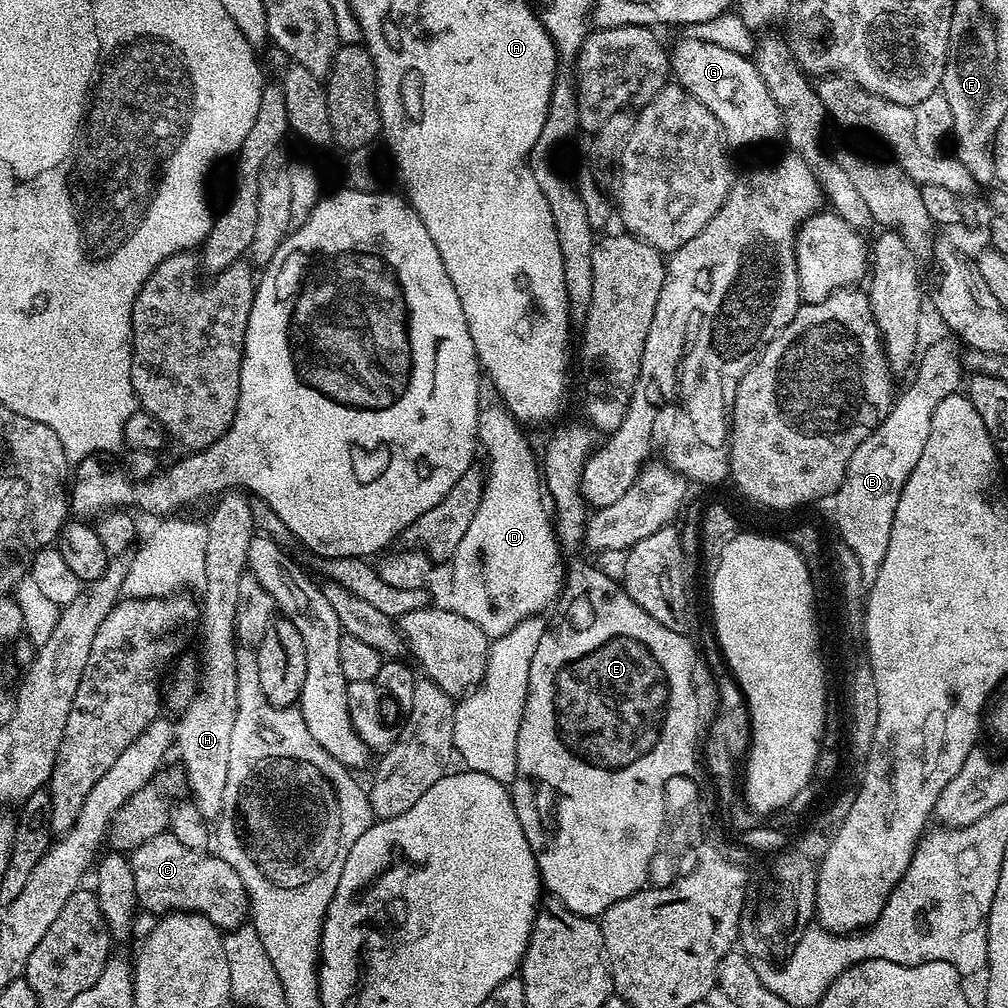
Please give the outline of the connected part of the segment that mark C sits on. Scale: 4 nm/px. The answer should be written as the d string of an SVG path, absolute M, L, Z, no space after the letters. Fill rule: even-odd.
M171 831L158 834L150 838L150 842L142 842L130 854L132 861L132 873L134 874L134 890L139 907L155 914L167 914L169 912L197 912L200 916L210 918L214 926L221 930L229 930L239 927L249 919L248 887L238 878L238 870L230 866L218 854L211 854L204 850L187 848L178 842L178 838L172 836Z

